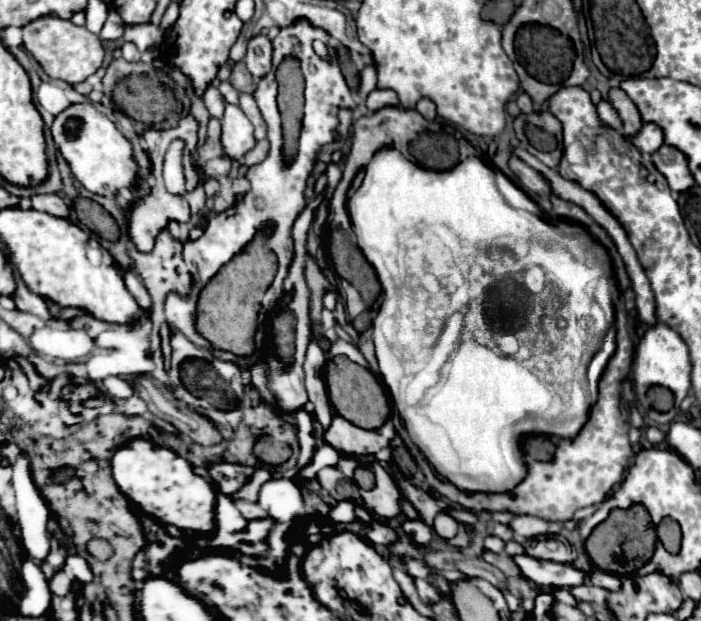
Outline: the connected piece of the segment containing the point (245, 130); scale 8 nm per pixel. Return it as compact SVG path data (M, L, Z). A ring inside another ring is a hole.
M225 103L221 127L221 145L227 157L241 159L249 149L253 149L253 125L237 105Z

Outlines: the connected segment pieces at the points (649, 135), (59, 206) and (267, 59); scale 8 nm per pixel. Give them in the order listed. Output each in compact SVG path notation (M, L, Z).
M645 123L641 133L637 137L631 137L631 143L643 153L655 153L665 143L665 135L655 123Z
M33 195L31 203L37 211L45 211L55 217L69 217L69 205L59 195Z
M257 35L249 41L247 55L243 61L249 73L255 77L255 81L259 81L263 75L271 71L271 53L273 53L271 41L265 35Z

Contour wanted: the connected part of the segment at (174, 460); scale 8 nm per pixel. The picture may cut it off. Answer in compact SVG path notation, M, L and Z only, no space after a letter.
M135 439L117 449L111 461L111 471L121 493L137 503L145 513L157 517L161 523L195 533L209 533L215 529L217 495L213 487L203 477L193 473L193 467L171 449L153 449L149 441Z

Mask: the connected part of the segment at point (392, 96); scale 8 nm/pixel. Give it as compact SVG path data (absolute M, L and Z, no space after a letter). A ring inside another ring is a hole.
M375 89L369 93L367 97L367 107L369 111L377 111L381 107L387 107L387 105L399 105L399 99L397 99L397 93L395 91L389 91L389 89Z

